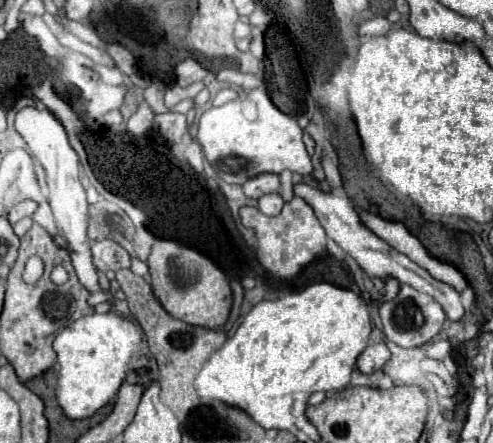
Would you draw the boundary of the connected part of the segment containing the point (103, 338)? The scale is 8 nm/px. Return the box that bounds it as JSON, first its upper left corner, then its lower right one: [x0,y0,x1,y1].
[54,313,140,419]

